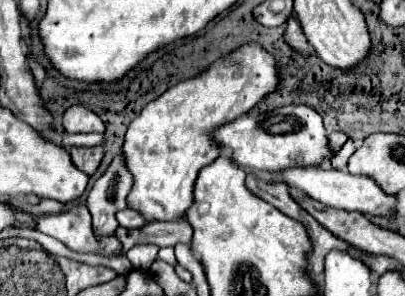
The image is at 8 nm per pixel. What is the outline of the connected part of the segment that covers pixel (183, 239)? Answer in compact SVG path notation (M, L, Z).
M187 220L179 222L155 222L151 226L143 228L117 228L115 230L117 240L123 246L123 254L127 254L129 248L137 244L155 244L155 246L175 246L175 244L187 244L191 242L191 224Z

